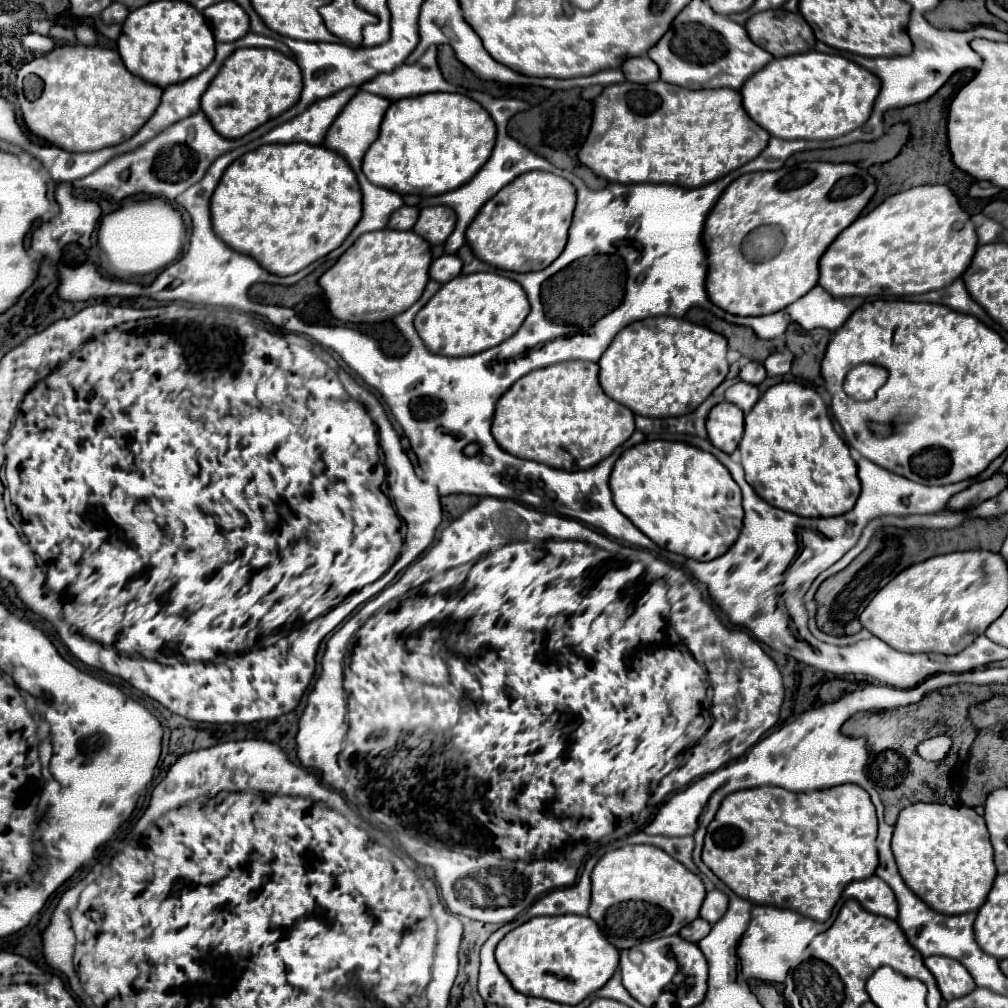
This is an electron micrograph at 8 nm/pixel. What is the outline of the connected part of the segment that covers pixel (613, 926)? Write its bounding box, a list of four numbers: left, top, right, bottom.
[589,845,705,949]

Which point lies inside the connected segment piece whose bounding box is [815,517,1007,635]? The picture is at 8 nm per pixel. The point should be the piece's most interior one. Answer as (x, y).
(841, 599)

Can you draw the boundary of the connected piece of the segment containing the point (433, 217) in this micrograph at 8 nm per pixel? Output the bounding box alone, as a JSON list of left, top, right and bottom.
[413,207,455,245]

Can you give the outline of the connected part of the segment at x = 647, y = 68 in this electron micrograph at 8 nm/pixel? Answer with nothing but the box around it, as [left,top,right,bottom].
[623,57,659,83]

